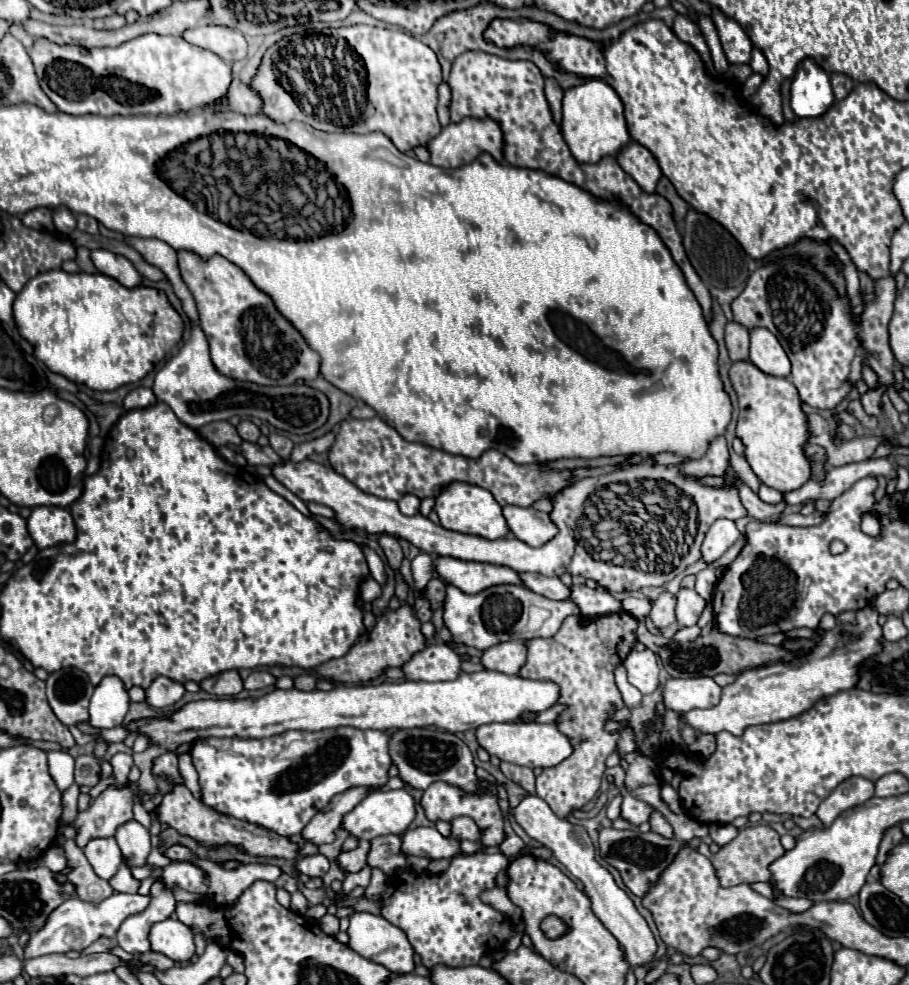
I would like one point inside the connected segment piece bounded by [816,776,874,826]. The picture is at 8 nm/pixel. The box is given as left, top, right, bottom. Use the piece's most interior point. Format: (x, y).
(856, 790)

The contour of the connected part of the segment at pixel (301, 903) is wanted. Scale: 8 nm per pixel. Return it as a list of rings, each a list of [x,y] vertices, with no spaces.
[[[299,890],[291,894],[290,910],[305,915],[308,907],[308,901]]]

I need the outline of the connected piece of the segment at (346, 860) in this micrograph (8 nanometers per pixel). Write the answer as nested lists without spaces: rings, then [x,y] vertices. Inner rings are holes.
[[[360,840],[358,846],[350,852],[340,852],[336,856],[336,864],[342,872],[360,872],[368,862],[366,862],[366,854],[368,854],[370,842],[368,840]]]

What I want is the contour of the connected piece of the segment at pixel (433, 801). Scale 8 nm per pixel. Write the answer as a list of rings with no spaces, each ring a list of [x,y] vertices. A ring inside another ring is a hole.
[[[442,782],[430,784],[430,788],[426,788],[424,794],[422,794],[420,806],[424,808],[424,814],[426,814],[426,818],[430,822],[438,822],[438,820],[448,820],[450,822],[450,820],[454,820],[458,816],[470,816],[470,818],[474,818],[474,822],[482,830],[482,844],[484,846],[496,846],[506,836],[504,830],[502,830],[504,820],[502,820],[502,810],[500,810],[500,806],[496,802],[496,788],[494,786],[492,786],[490,794],[478,796],[478,794],[468,794],[468,792],[464,794],[460,788],[454,788],[450,784],[442,784]]]

